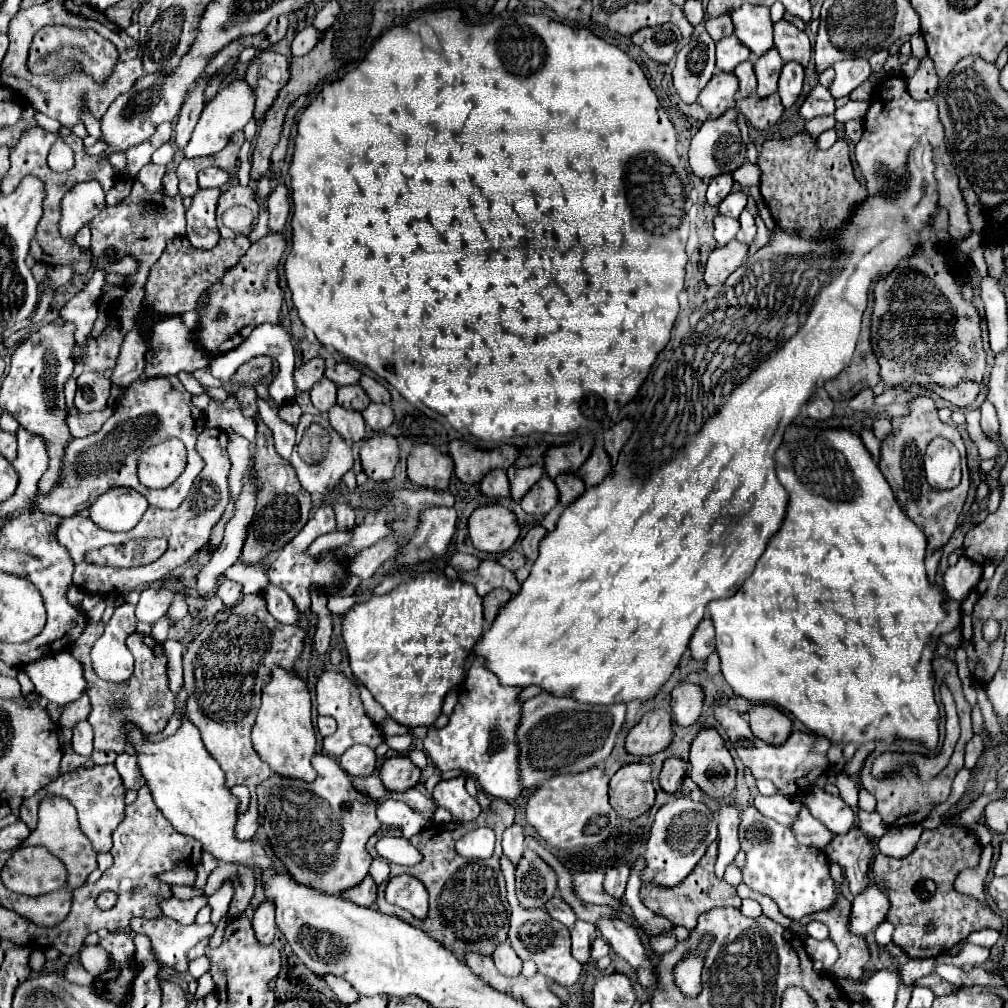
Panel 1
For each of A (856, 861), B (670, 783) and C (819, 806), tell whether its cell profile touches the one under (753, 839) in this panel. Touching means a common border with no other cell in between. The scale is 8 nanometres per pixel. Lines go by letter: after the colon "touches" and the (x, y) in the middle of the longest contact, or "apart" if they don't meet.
A: touches (826, 855)
B: apart
C: apart

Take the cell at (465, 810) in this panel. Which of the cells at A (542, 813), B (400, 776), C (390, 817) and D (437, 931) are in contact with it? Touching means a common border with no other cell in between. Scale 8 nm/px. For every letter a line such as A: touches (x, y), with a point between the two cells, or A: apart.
A: apart
B: apart
C: apart
D: touches (468, 821)

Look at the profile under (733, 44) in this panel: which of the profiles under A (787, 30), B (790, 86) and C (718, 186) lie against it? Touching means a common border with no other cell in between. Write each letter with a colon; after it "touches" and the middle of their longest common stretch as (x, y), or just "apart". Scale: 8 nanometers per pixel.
A: apart
B: apart
C: apart

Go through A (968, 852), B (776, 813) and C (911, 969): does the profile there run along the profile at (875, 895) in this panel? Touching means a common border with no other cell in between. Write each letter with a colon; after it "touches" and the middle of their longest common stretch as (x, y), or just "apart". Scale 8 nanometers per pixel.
A: touches (888, 902)
B: apart
C: apart

